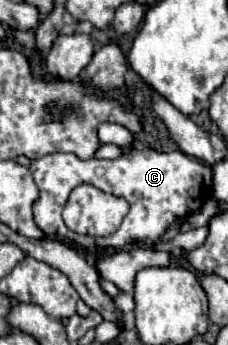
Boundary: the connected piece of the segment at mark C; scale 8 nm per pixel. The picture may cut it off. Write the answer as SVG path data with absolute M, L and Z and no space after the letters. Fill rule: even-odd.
M129 150L125 152L121 158L117 160L79 160L75 154L47 154L39 160L31 162L31 172L35 178L35 184L39 186L39 198L33 204L33 218L35 224L49 236L59 236L59 238L69 238L77 244L89 244L89 246L109 246L109 248L123 248L127 244L147 244L153 246L153 242L167 230L167 226L177 220L183 218L185 214L189 216L191 212L199 210L205 200L211 196L211 168L203 162L199 162L193 156L183 154L181 150L177 152L155 152L155 150ZM77 184L93 184L95 188L109 192L109 194L117 194L123 196L129 202L129 214L123 218L123 224L119 226L119 230L111 236L103 236L103 238L91 238L91 236L81 236L71 232L65 222L63 222L63 206L67 204L67 198L71 194L71 190Z

